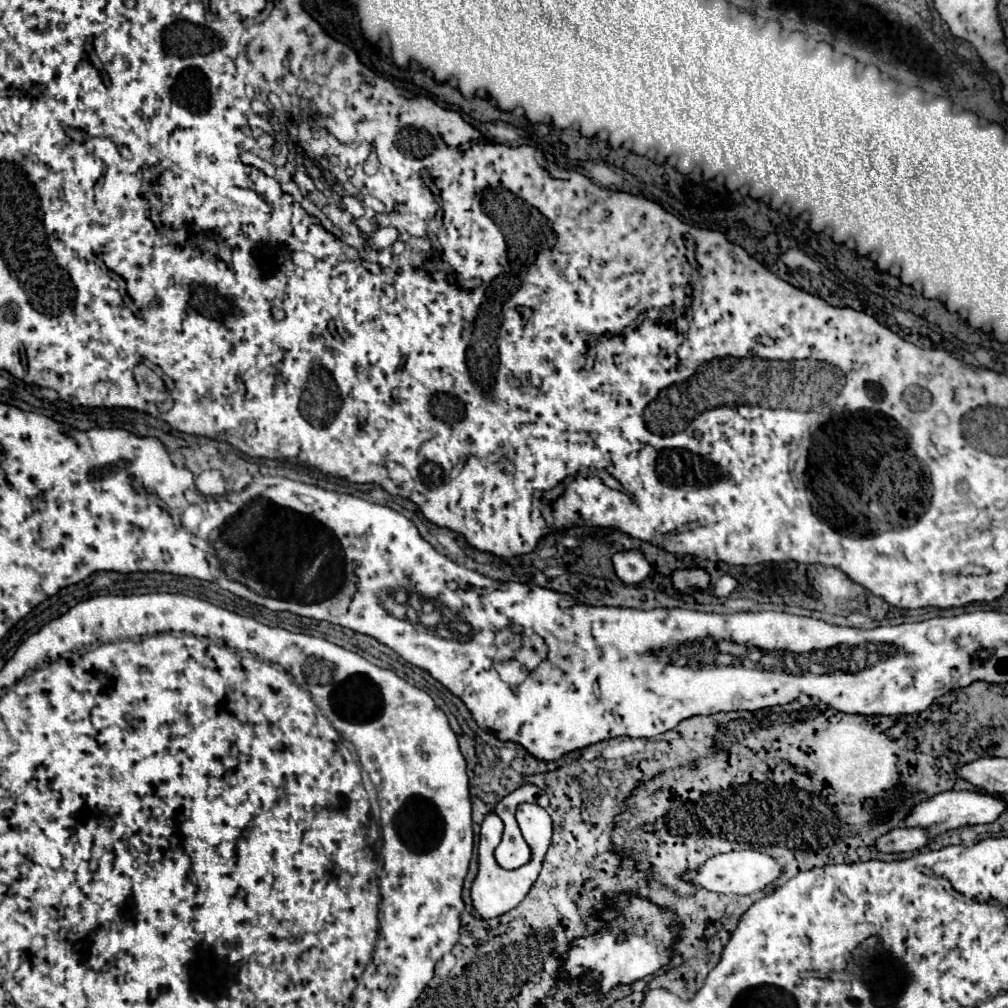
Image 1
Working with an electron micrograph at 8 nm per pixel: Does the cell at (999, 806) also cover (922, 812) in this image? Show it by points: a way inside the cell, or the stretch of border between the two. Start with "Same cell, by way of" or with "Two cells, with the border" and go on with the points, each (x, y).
Same cell, by way of (961, 802)

